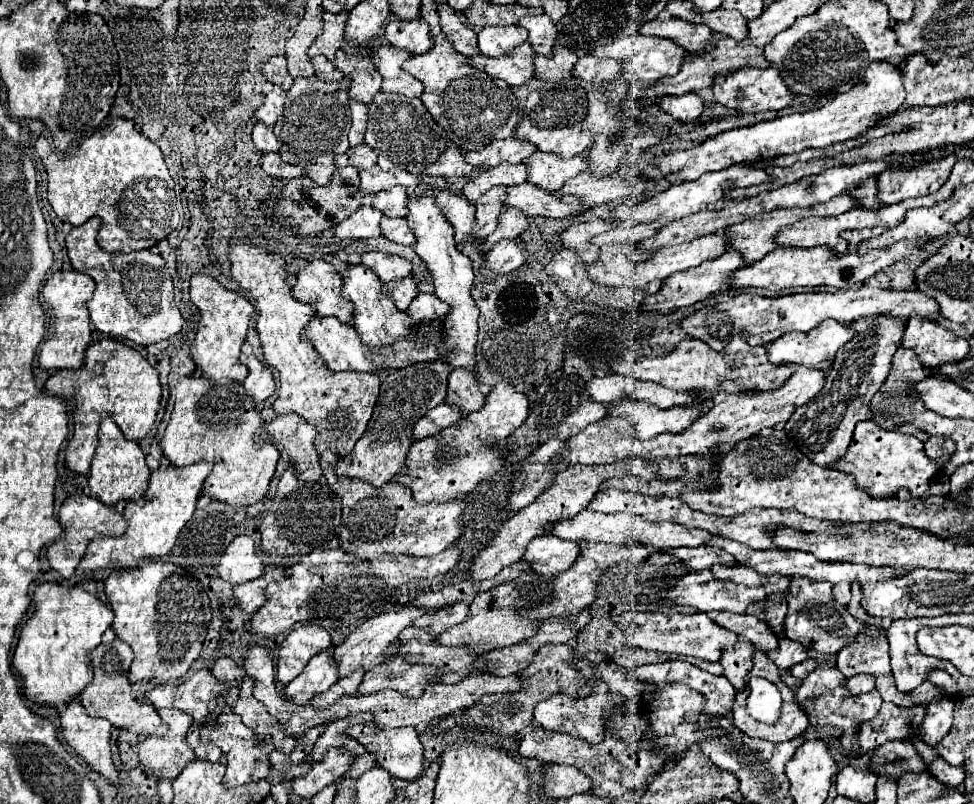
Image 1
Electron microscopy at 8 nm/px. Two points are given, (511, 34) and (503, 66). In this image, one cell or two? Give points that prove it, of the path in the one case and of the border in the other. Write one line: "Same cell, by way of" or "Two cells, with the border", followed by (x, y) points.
Two cells, with the border (481, 54), (495, 58), (510, 56), (514, 52), (514, 49), (519, 48), (519, 46), (522, 45), (522, 43), (528, 42)

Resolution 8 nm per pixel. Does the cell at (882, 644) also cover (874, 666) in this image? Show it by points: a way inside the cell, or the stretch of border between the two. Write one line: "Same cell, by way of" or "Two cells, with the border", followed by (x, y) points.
Same cell, by way of (883, 661)

